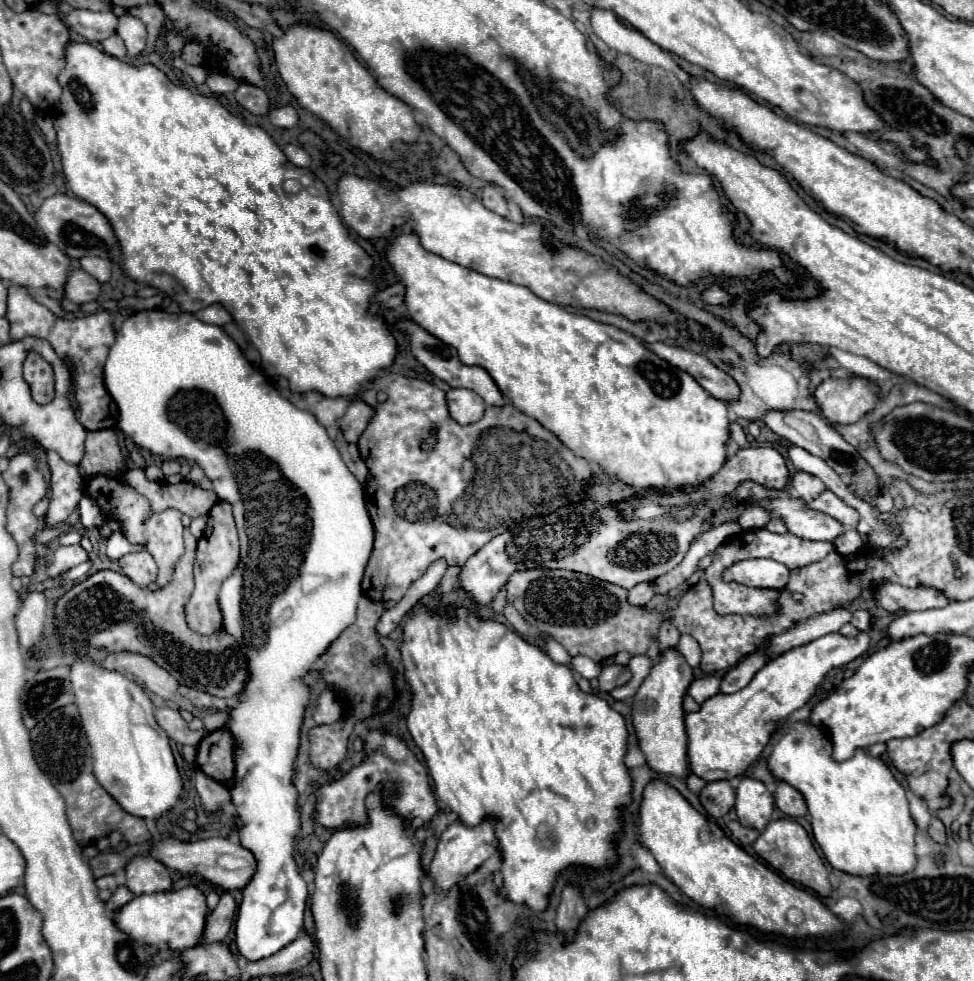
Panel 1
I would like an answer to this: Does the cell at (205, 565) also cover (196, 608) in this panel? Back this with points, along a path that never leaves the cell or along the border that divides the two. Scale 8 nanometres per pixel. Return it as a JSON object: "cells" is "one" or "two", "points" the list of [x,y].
{"cells":"one","points":[[209,589]]}

